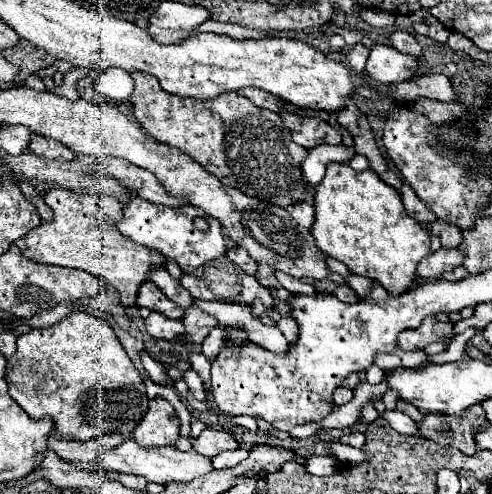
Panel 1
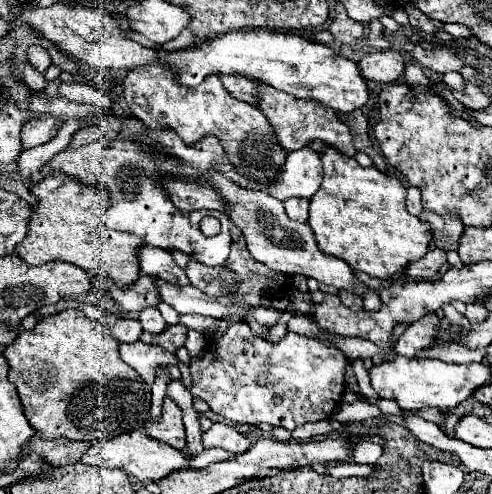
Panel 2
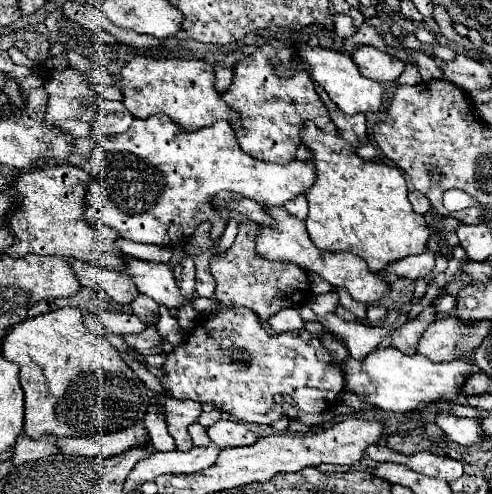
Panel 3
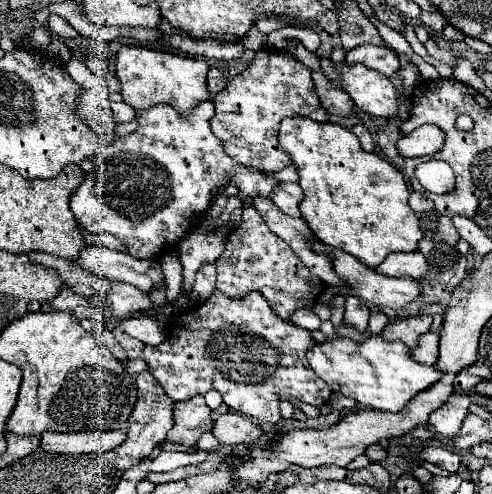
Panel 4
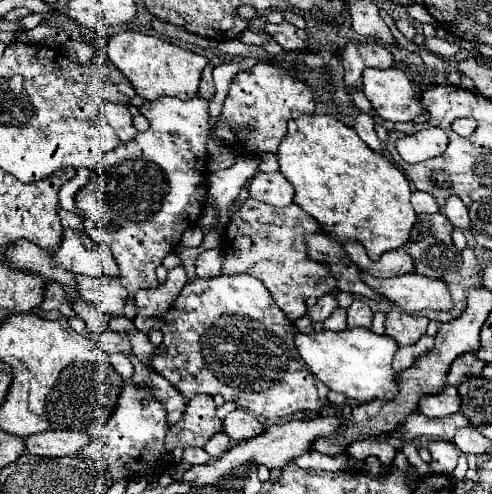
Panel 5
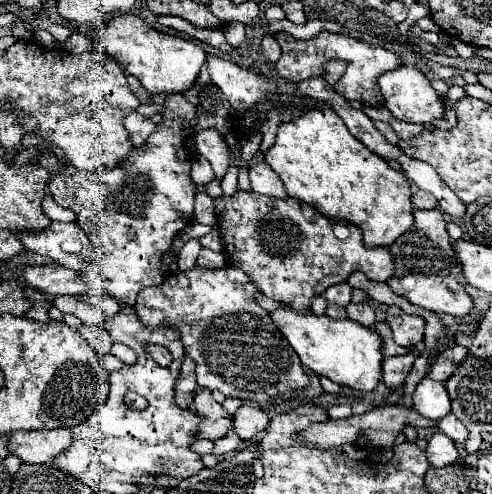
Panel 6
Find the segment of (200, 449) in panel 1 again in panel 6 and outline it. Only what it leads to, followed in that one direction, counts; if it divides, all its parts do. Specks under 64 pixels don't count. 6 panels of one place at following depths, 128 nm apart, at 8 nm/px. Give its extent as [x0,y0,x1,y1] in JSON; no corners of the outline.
[232,404,268,440]

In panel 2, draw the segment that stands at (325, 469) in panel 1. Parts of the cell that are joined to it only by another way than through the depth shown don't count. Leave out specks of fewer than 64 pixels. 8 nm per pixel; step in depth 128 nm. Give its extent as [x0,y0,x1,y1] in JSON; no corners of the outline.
[326,462,374,478]

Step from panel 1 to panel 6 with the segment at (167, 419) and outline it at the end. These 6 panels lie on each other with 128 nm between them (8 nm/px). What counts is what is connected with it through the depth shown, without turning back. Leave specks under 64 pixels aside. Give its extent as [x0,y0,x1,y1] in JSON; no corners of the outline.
[192,388,232,440]

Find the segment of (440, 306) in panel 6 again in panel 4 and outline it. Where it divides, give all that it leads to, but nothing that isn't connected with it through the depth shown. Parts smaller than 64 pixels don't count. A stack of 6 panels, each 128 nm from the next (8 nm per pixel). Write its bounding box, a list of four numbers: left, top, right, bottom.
[310,242,420,310]

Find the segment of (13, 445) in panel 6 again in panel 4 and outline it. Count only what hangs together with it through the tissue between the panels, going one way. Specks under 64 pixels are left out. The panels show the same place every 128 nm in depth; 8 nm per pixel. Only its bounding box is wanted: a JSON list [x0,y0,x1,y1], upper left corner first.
[42,430,126,454]

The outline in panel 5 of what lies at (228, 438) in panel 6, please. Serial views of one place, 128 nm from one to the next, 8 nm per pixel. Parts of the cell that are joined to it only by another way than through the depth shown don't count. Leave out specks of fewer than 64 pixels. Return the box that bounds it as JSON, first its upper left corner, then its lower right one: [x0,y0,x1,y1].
[204,432,230,458]

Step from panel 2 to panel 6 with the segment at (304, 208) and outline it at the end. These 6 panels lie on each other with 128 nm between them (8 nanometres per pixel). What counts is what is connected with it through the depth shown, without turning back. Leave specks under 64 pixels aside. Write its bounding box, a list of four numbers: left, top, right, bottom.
[248,164,288,198]

